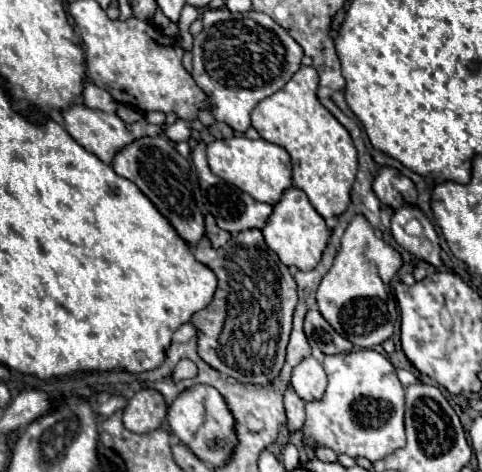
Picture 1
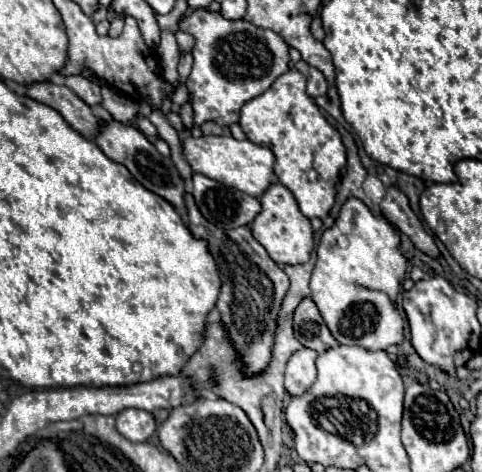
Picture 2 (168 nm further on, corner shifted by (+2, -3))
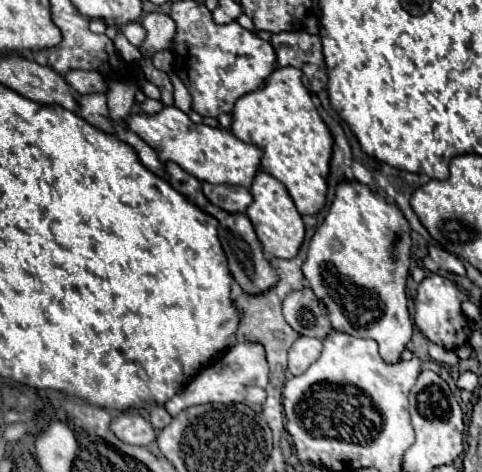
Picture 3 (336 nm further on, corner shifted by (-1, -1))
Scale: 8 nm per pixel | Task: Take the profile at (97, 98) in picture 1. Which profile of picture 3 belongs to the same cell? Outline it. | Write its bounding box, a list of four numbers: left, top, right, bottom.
[64,71,106,95]

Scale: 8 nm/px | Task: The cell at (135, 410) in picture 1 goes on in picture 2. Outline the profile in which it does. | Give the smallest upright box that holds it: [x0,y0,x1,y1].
[115,409,157,443]

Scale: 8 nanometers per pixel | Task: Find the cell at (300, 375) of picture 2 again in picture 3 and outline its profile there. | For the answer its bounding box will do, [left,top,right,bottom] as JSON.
[288,337,322,375]

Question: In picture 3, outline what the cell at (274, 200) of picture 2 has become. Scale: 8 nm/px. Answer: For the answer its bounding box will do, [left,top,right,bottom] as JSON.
[246,171,304,259]

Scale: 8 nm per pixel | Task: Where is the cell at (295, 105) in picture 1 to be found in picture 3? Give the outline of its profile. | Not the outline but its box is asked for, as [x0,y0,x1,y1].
[232,67,334,215]

